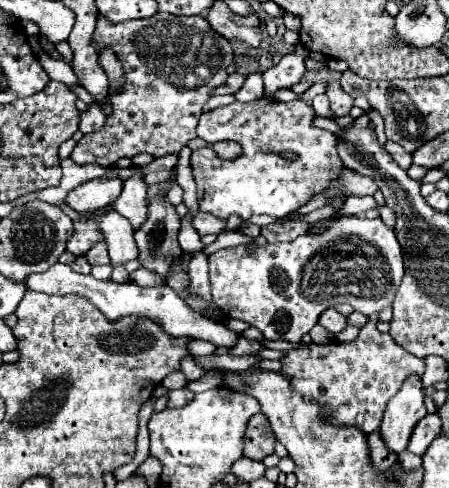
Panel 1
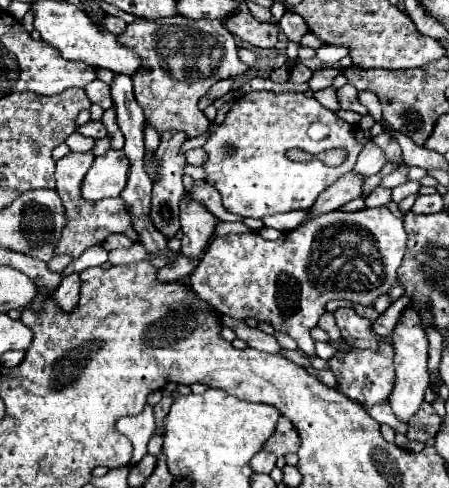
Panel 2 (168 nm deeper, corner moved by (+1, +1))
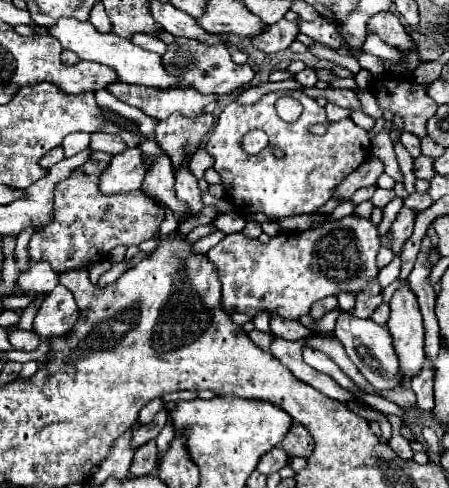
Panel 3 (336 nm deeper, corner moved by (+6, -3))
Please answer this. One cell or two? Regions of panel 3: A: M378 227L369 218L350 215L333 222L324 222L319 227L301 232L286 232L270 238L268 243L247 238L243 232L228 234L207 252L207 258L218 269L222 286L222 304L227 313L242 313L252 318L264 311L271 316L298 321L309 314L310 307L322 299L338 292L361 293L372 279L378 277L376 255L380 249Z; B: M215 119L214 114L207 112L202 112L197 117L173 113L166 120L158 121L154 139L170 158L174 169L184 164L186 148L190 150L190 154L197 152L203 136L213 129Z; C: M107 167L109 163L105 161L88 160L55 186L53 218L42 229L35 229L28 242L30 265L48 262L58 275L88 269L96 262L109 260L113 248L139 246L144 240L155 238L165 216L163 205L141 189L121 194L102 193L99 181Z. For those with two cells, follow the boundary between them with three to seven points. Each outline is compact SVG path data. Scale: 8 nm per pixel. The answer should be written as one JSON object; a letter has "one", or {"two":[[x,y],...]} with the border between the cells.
{"A":"one","B":"one","C":"one"}

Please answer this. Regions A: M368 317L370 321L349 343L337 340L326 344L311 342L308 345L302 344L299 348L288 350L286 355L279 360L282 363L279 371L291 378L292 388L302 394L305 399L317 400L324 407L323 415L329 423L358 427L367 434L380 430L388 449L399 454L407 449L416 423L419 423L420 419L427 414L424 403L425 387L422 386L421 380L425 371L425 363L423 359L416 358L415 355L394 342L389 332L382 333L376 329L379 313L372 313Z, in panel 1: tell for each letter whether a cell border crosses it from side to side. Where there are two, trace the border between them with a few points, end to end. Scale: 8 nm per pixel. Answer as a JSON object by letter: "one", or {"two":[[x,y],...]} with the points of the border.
{"A":{"two":[[420,376],[412,373],[387,401],[380,420],[379,429]]}}

